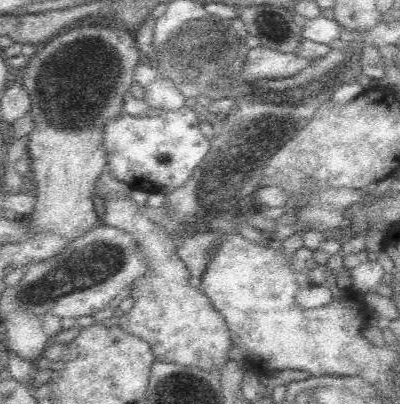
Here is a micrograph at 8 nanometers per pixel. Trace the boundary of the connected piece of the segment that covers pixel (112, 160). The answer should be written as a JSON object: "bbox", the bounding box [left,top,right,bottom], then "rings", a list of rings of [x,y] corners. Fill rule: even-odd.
{"bbox":[103,105,210,194],"rings":[[[182,105],[166,111],[148,108],[141,115],[123,114],[109,120],[103,132],[107,169],[133,189],[168,194],[186,184],[210,152],[210,139],[200,131],[199,112]]]}

